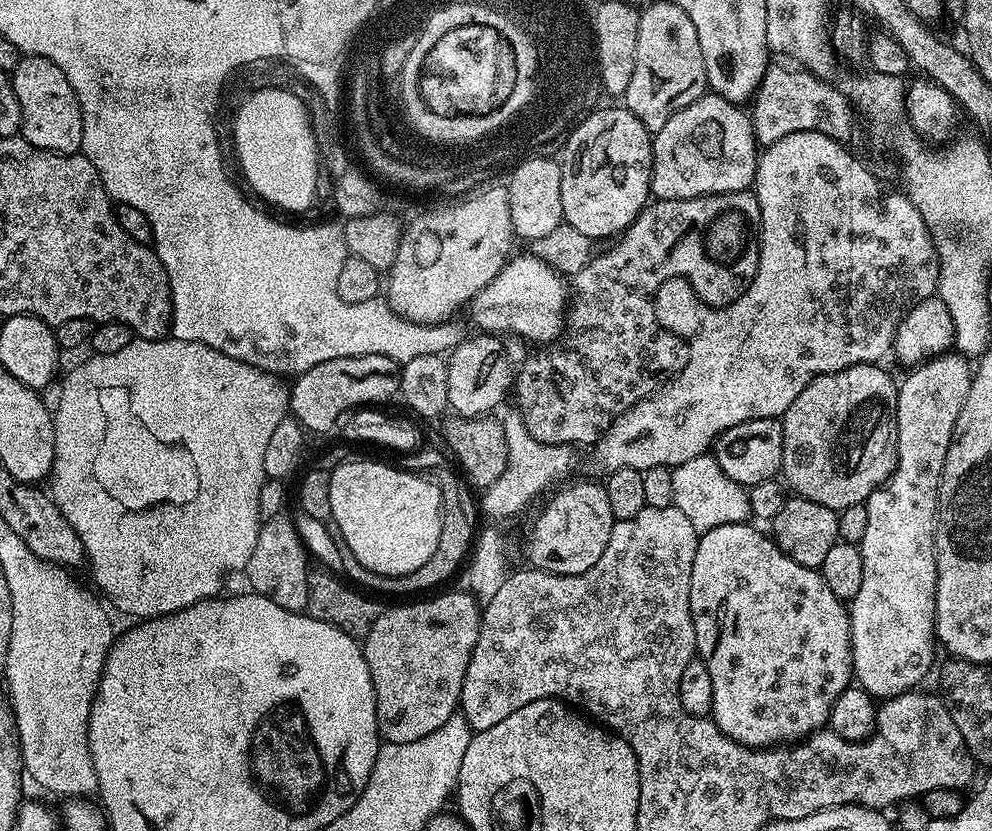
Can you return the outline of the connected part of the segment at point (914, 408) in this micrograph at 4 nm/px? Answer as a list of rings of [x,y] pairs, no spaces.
[[[949,350],[943,354],[937,354],[927,360],[922,364],[915,365],[911,369],[912,372],[908,377],[903,381],[902,379],[899,381],[897,390],[896,390],[896,469],[888,475],[888,479],[884,481],[880,487],[874,489],[870,495],[868,495],[868,499],[866,501],[868,506],[868,513],[866,514],[866,534],[862,534],[862,538],[859,542],[859,550],[862,554],[862,587],[858,589],[858,594],[852,601],[850,601],[850,611],[848,613],[848,617],[850,618],[850,626],[852,627],[852,670],[854,673],[854,680],[859,687],[866,689],[869,696],[873,698],[887,698],[889,696],[897,696],[898,694],[902,694],[903,692],[909,692],[912,689],[915,689],[917,686],[923,685],[920,684],[924,680],[924,675],[927,674],[928,671],[932,668],[932,644],[934,648],[934,637],[936,635],[936,623],[934,622],[934,610],[936,609],[936,541],[934,539],[934,533],[936,531],[936,527],[938,525],[938,505],[940,502],[940,479],[942,478],[942,470],[944,469],[944,463],[946,462],[946,454],[950,450],[950,442],[952,441],[952,435],[954,434],[954,426],[958,422],[958,414],[962,410],[962,406],[966,402],[966,394],[970,390],[970,386],[972,385],[972,374],[974,368],[971,363],[965,357],[957,354],[955,351]]]

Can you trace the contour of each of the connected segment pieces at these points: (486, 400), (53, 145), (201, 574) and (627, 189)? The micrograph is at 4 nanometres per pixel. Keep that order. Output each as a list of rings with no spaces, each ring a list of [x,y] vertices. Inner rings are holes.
[[[475,334],[476,336],[469,335],[465,340],[461,342],[459,346],[452,349],[450,355],[447,357],[448,361],[448,377],[450,378],[450,390],[448,391],[448,406],[449,409],[456,416],[487,416],[489,414],[495,413],[495,408],[499,406],[500,403],[503,402],[504,399],[509,399],[510,389],[514,384],[514,372],[513,369],[508,369],[508,356],[504,353],[504,344],[499,335],[496,334]]]
[[[24,56],[10,73],[12,89],[20,107],[20,132],[35,148],[47,152],[76,154],[81,151],[82,110],[66,74],[41,56]]]
[[[133,338],[132,341],[124,349],[117,350],[115,354],[95,354],[89,355],[89,360],[84,360],[65,380],[62,380],[62,402],[59,403],[58,410],[54,414],[52,429],[54,430],[54,462],[52,463],[52,471],[50,473],[50,481],[52,480],[52,488],[50,487],[50,495],[52,501],[58,506],[58,510],[66,518],[66,522],[70,524],[74,530],[74,534],[78,534],[78,538],[84,547],[87,567],[92,567],[92,580],[97,584],[95,587],[108,595],[107,603],[113,609],[117,608],[120,612],[125,612],[128,616],[140,616],[136,618],[151,618],[154,616],[168,616],[171,612],[177,612],[183,608],[194,606],[200,600],[211,600],[221,595],[220,587],[224,584],[224,579],[231,572],[243,573],[250,562],[250,554],[254,554],[254,542],[258,542],[258,534],[260,533],[260,525],[262,523],[258,514],[258,494],[262,490],[264,481],[264,459],[266,458],[266,446],[270,446],[270,437],[274,434],[274,429],[278,426],[278,422],[282,422],[290,412],[290,388],[281,377],[270,373],[263,372],[261,368],[250,366],[241,360],[230,358],[226,354],[222,354],[218,350],[214,350],[210,346],[206,346],[202,342],[186,342],[175,338],[165,338],[162,340],[142,340]]]
[[[604,107],[589,112],[572,132],[567,133],[568,141],[564,144],[564,156],[560,160],[563,223],[574,226],[574,230],[586,234],[593,242],[599,241],[599,236],[615,237],[629,228],[649,203],[652,191],[653,133],[627,108]]]

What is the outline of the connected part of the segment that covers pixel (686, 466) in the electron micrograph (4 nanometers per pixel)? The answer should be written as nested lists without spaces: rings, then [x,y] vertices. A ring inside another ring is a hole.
[[[705,454],[682,462],[672,477],[678,485],[678,506],[682,514],[690,518],[697,533],[709,532],[714,526],[723,524],[742,524],[752,516],[745,485],[734,482],[734,478],[726,478],[715,455]]]

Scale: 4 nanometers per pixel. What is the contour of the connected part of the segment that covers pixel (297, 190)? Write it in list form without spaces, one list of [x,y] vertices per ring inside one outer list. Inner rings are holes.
[[[262,92],[233,125],[233,145],[249,186],[264,200],[288,212],[304,212],[320,184],[314,180],[314,150],[298,100],[282,92]]]

